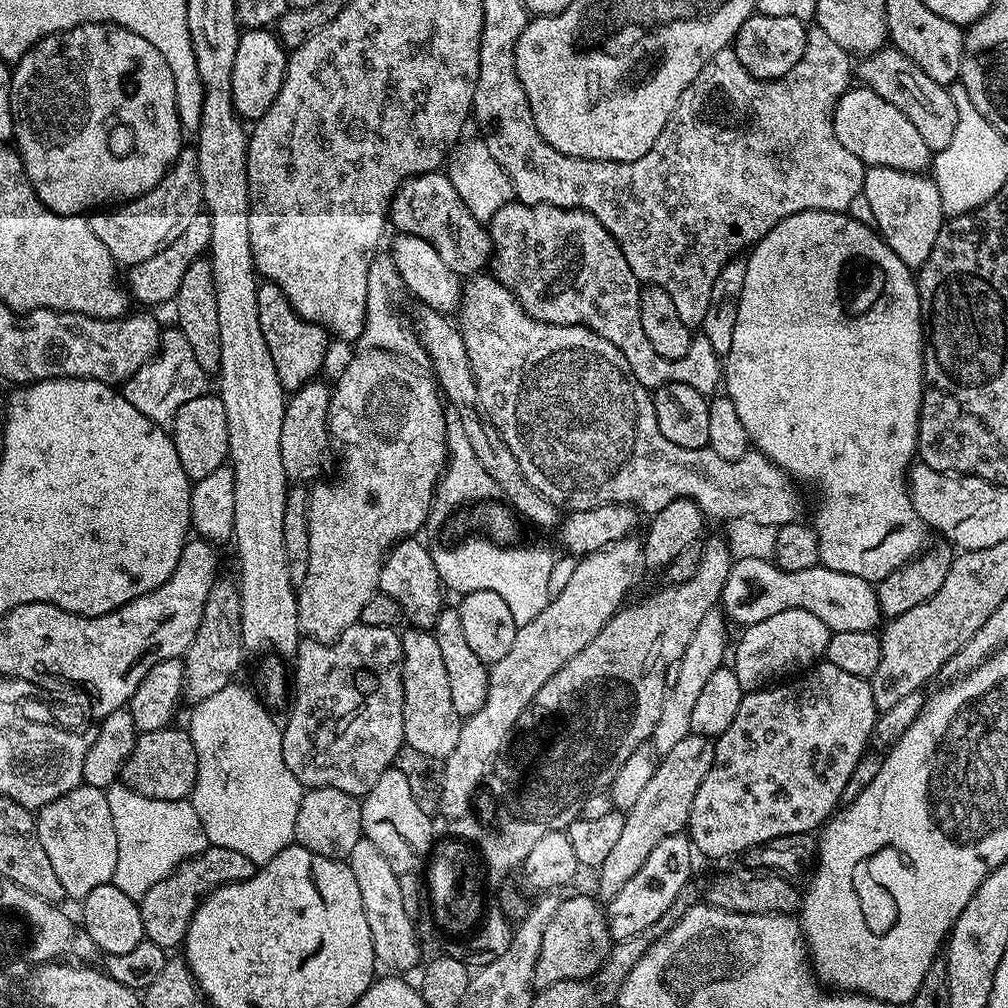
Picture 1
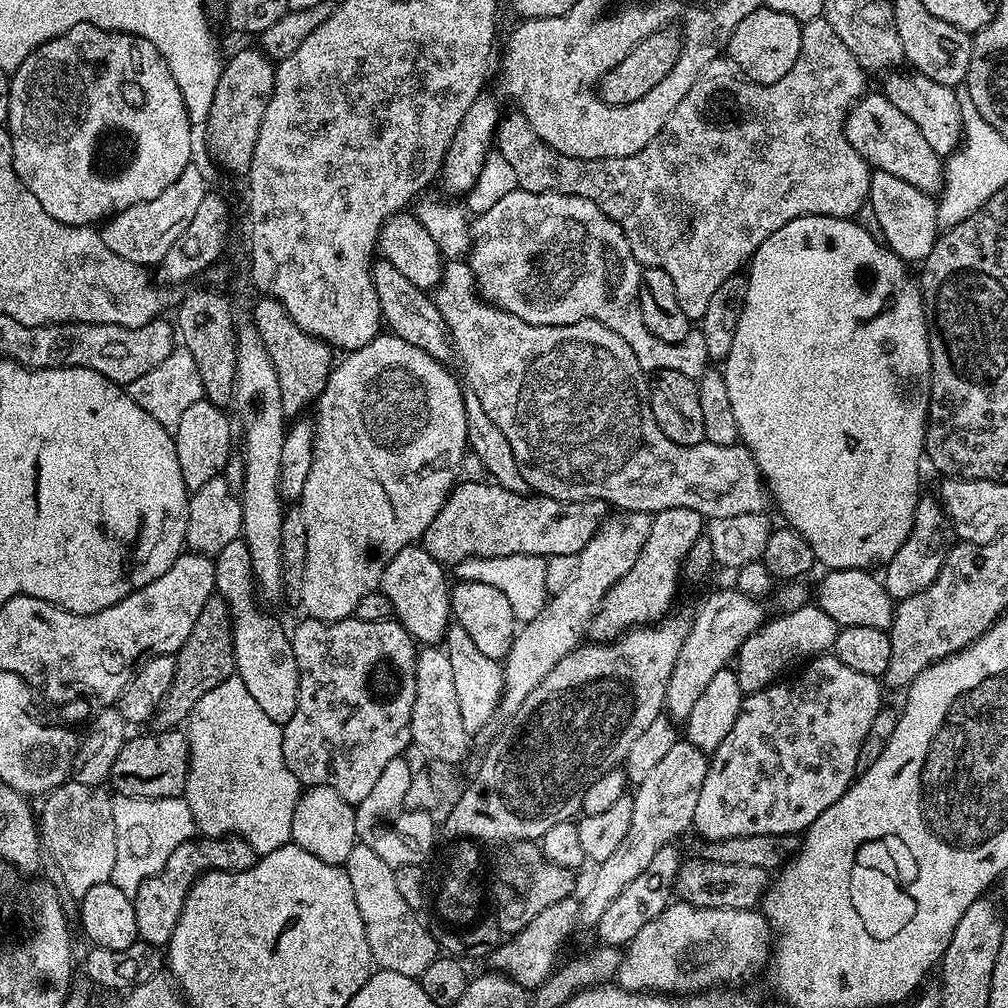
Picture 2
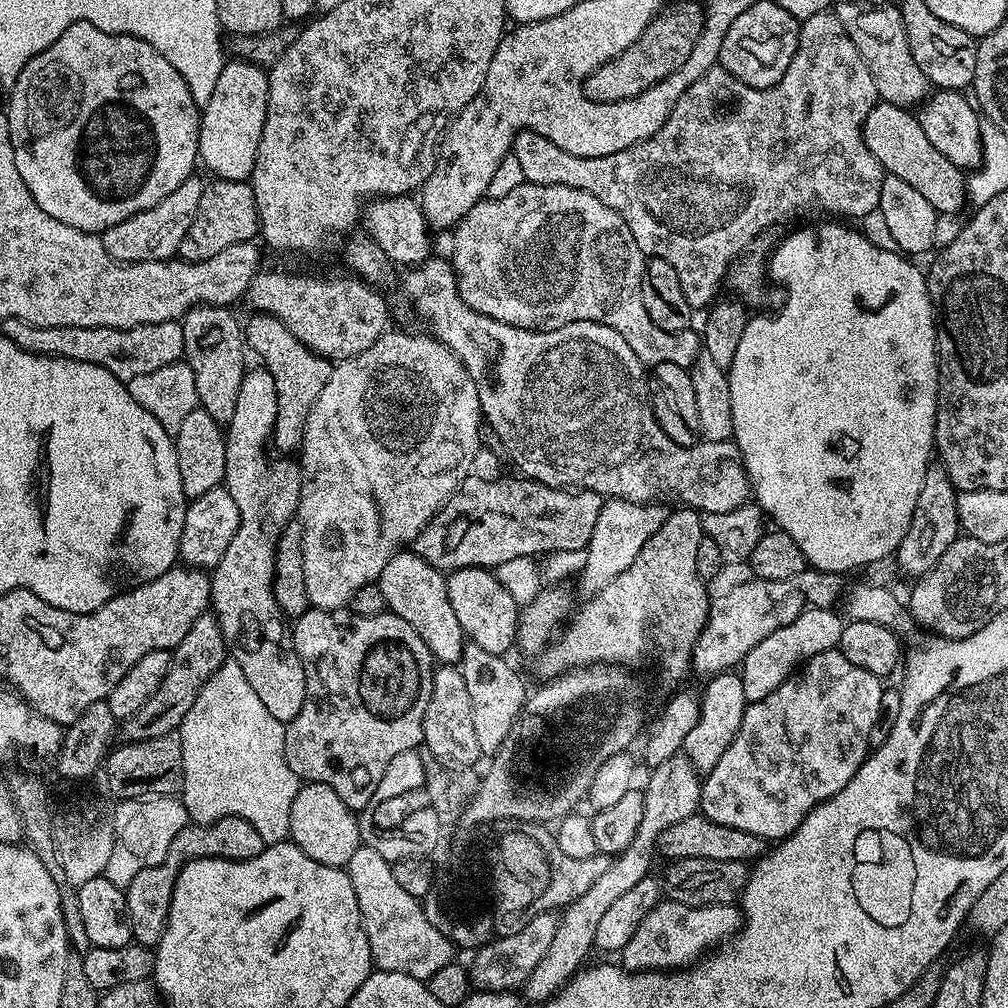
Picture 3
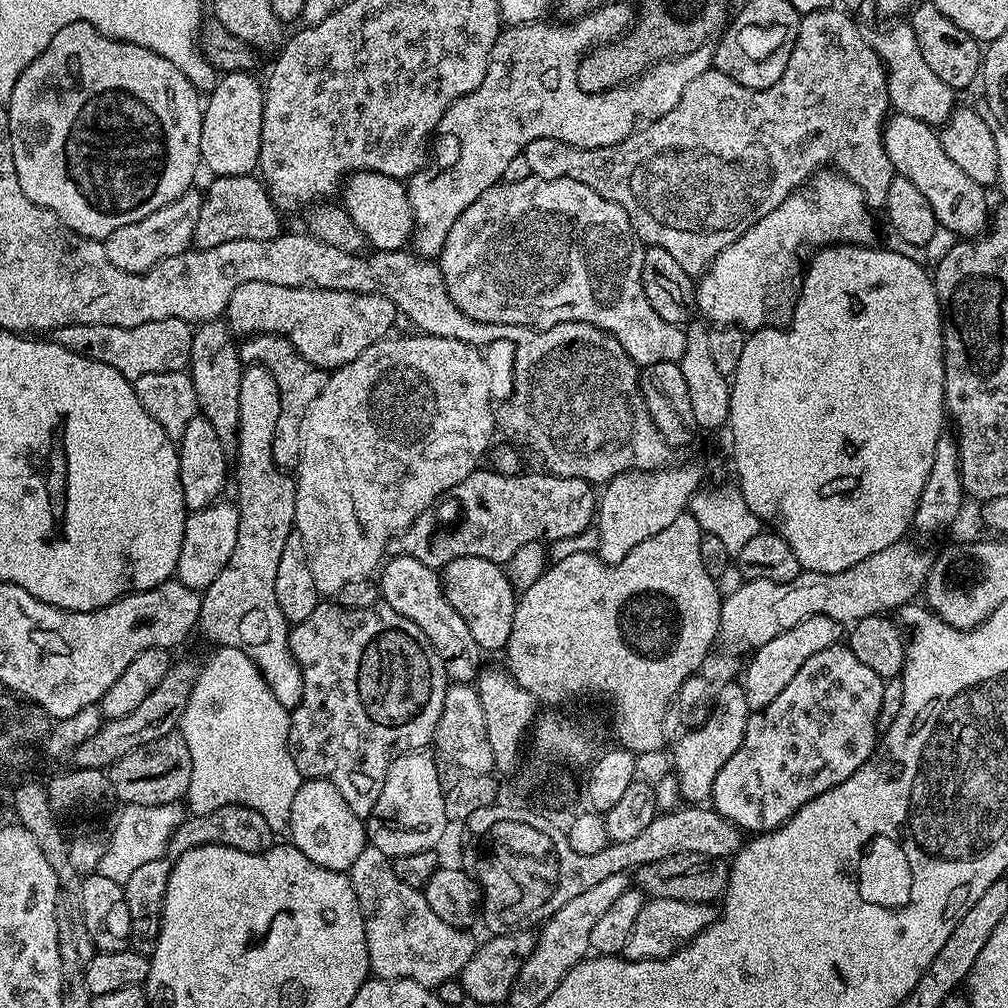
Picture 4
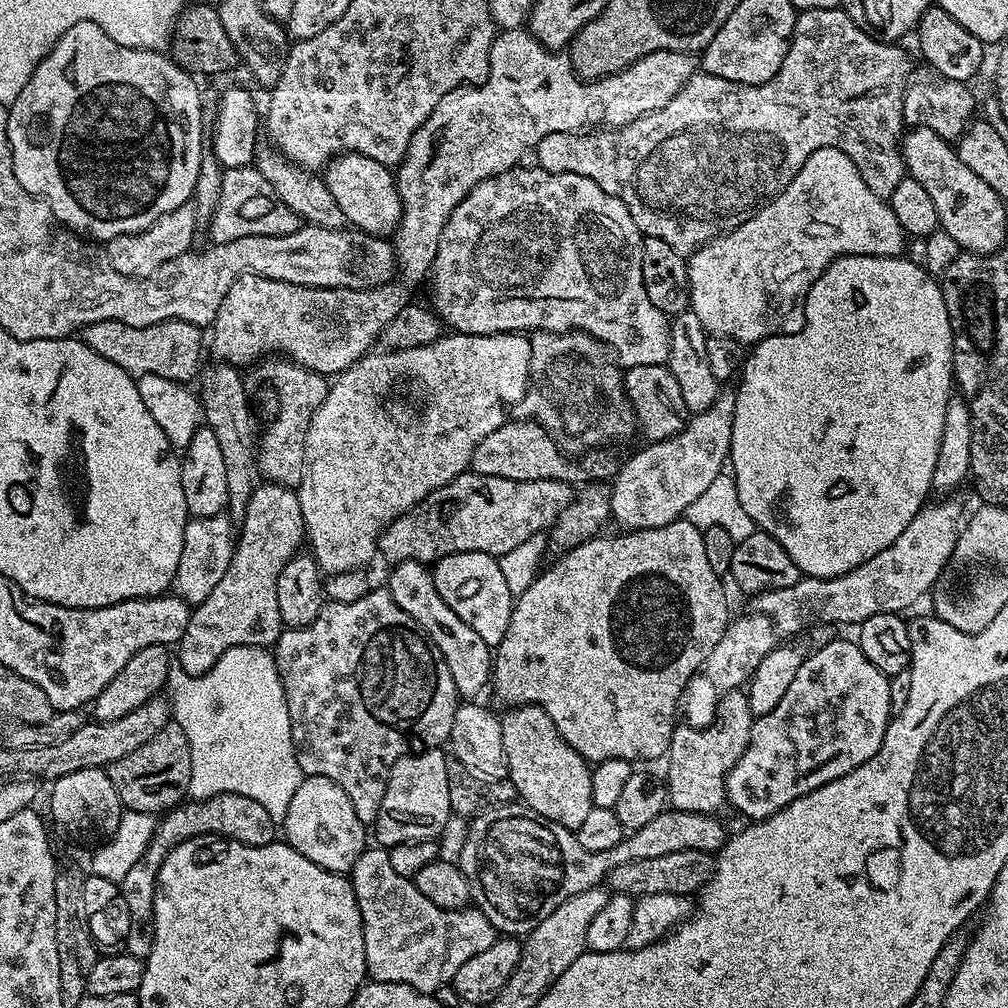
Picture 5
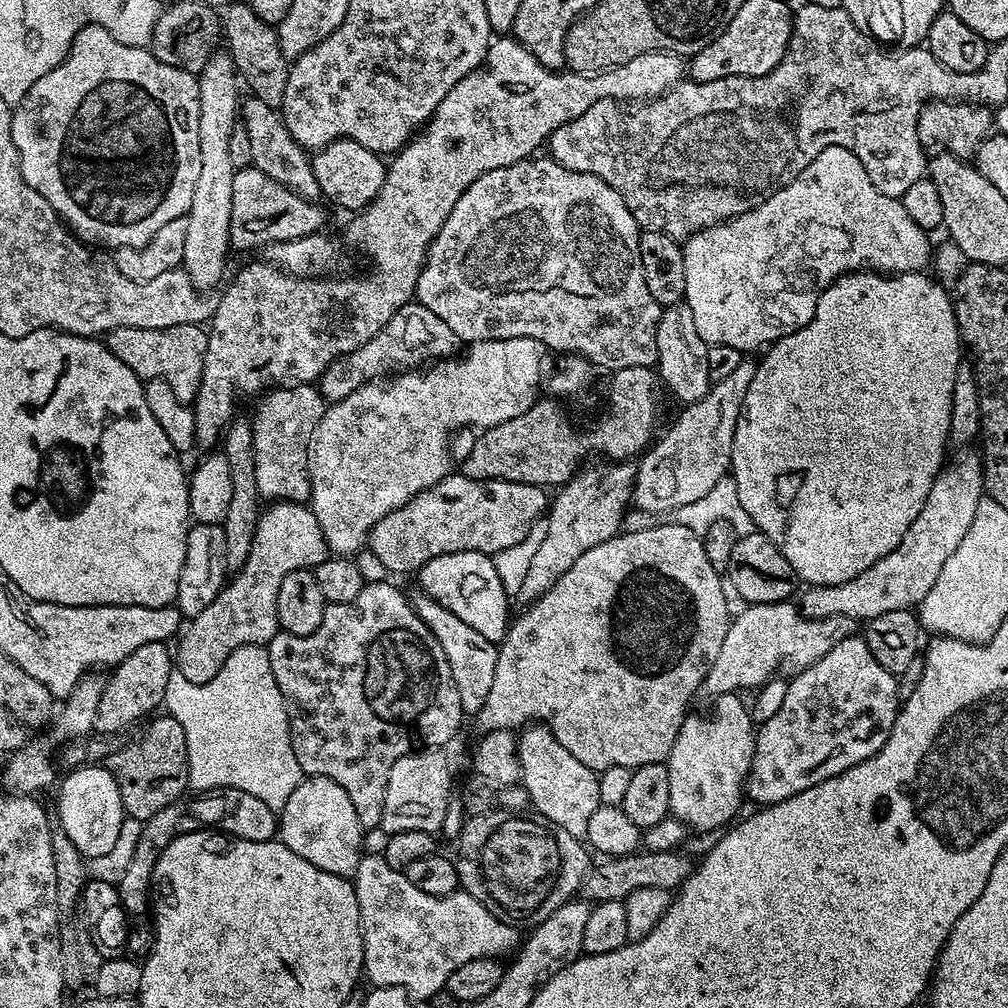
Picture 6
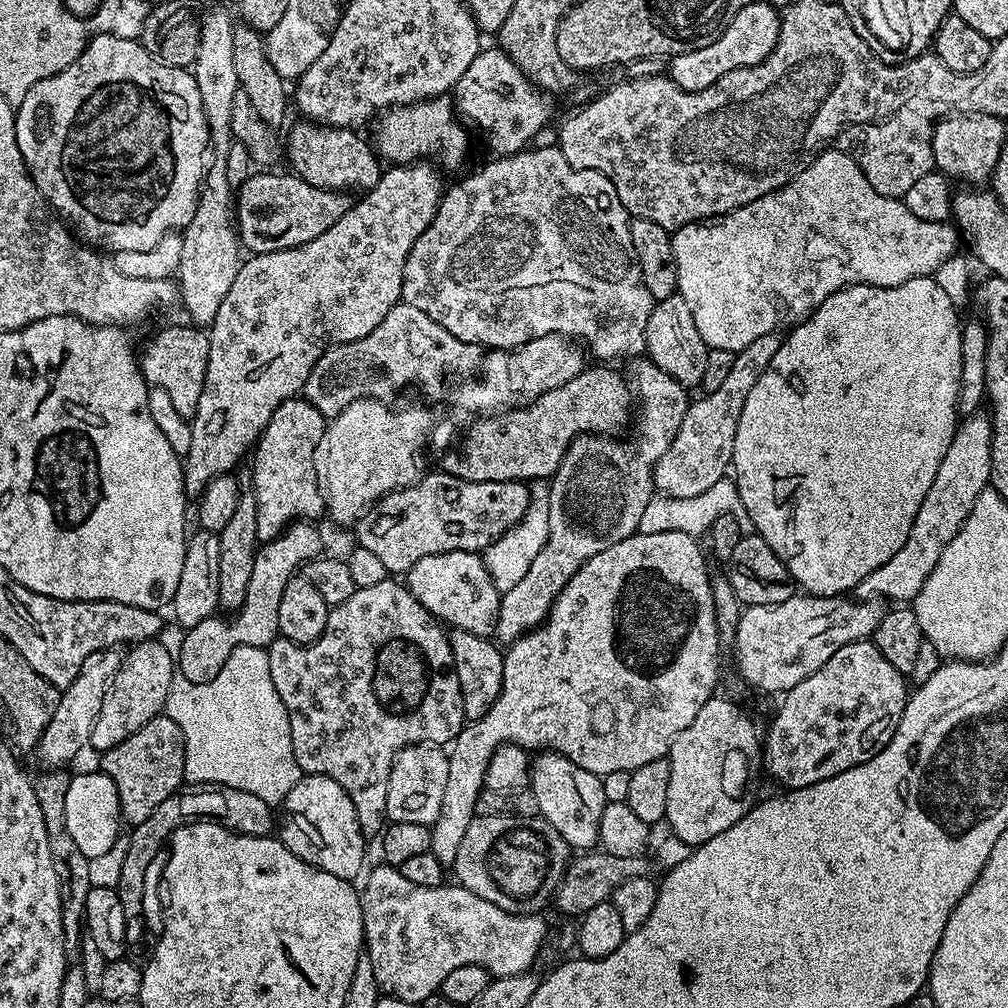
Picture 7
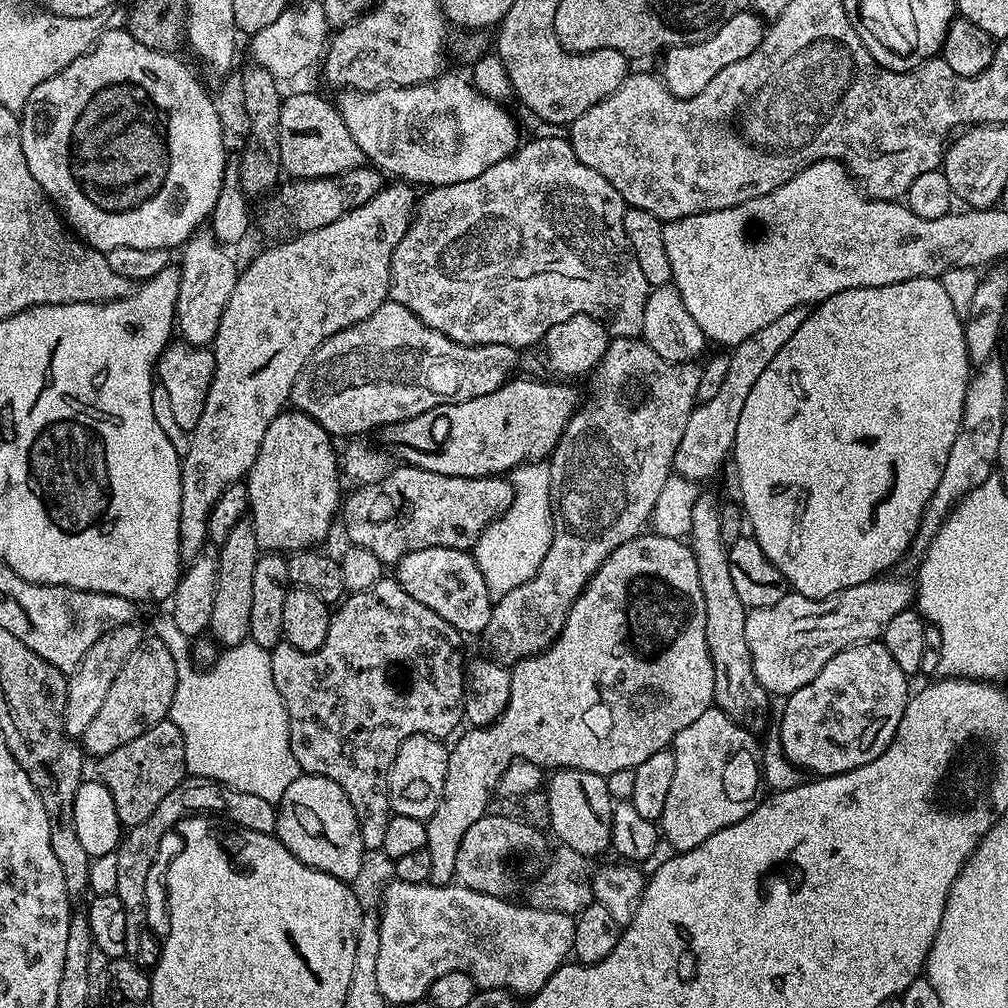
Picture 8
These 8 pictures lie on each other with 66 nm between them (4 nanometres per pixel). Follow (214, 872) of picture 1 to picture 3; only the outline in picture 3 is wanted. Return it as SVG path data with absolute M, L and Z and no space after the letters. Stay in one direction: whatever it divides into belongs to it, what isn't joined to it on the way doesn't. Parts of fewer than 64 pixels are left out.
M231 816L222 818L217 824L187 823L170 844L165 858L157 865L141 870L134 882L124 889L124 897L128 903L128 917L132 920L133 941L147 948L155 949L164 933L164 923L168 920L172 905L172 887L176 876L192 860L198 858L226 858L227 860L249 860L262 854L265 848L262 834L246 822L246 818Z

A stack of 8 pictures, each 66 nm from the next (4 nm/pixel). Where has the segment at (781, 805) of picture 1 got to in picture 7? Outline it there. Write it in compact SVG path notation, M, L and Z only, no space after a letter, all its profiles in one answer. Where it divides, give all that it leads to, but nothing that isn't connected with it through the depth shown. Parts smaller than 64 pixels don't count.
M871 639L850 642L846 646L842 646L842 650L834 650L834 654L830 654L830 658L826 661L826 666L814 670L814 674L810 674L810 678L803 679L802 682L794 686L793 689L783 693L781 700L784 701L781 702L780 709L777 710L776 717L773 718L772 725L768 728L768 737L765 735L762 740L763 767L765 769L768 767L769 774L772 775L778 783L784 784L780 786L791 790L793 788L805 788L814 782L822 782L826 778L834 778L854 766L865 764L867 760L874 758L874 754L881 752L890 742L890 738L902 718L902 710L906 706L909 695L910 688L906 683L905 673L894 670L894 666L890 666L890 662L886 662L886 658L882 658L882 650L878 650L878 646L873 644Z

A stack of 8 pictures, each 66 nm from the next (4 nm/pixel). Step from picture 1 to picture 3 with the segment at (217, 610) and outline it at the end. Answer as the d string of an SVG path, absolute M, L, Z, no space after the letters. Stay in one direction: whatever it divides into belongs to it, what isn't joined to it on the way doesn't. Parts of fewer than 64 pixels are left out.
M209 610L194 618L194 626L186 632L186 637L172 651L170 669L150 701L142 706L139 714L123 721L120 726L120 736L123 741L146 741L150 738L169 736L175 733L202 686L207 682L228 658L227 644L221 632L221 626L216 621L215 612Z

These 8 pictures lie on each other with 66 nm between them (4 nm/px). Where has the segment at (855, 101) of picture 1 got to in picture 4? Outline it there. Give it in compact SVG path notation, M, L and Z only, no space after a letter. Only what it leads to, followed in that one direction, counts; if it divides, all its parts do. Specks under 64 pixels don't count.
M892 114L882 128L882 143L886 158L890 158L892 171L902 178L910 178L914 187L930 202L939 227L950 230L957 238L975 238L990 223L990 204L985 185L974 182L942 150L937 129L918 118Z

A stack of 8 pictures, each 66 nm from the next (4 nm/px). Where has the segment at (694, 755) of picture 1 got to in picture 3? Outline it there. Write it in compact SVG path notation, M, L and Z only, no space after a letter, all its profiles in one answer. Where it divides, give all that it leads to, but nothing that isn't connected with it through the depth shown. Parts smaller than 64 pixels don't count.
M683 754L674 755L660 765L651 769L652 777L648 785L643 785L646 806L642 814L642 823L638 826L638 834L634 834L634 842L625 852L613 859L610 870L598 877L598 882L582 894L574 903L559 913L558 930L554 932L554 942L550 950L546 950L542 962L534 966L534 974L524 984L522 996L529 1005L542 1006L550 997L555 996L581 968L585 967L588 955L594 952L594 934L605 910L613 902L626 894L637 882L642 882L653 871L652 855L658 852L657 844L660 836L674 826L674 822L682 822L682 818L690 818L700 812L701 777L696 768Z

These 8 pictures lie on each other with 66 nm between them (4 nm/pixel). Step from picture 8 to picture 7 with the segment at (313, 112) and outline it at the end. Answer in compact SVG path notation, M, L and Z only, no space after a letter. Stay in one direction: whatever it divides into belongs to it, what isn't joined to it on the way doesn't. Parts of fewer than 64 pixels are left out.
M307 118L299 122L301 124L296 124L289 130L288 140L286 136L286 156L287 159L288 156L292 159L291 171L295 175L310 182L310 186L329 188L335 192L353 190L352 188L367 190L379 182L381 161L373 145L369 141L367 144L359 136L359 131L330 124L317 124Z

